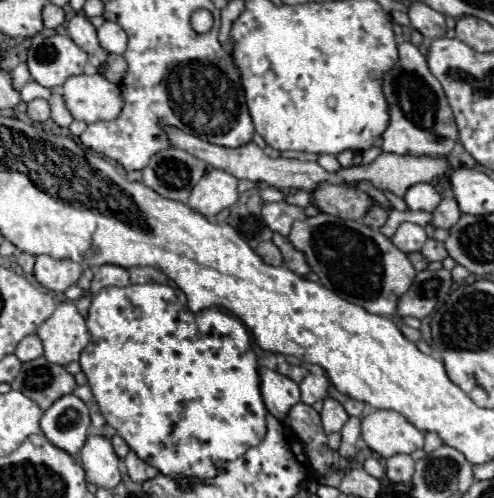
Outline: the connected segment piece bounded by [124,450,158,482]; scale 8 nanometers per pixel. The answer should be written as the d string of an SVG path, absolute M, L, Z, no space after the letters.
M134 450L128 452L124 462L126 462L126 468L128 468L128 476L134 482L144 482L144 480L150 480L150 478L154 478L158 474L158 470L154 466L150 466L148 462L144 462L142 458L138 458Z

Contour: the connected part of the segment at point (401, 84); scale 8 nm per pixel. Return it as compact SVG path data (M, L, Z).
M412 42L398 46L400 60L384 76L384 94L390 104L390 124L382 134L382 150L400 156L448 156L458 142L458 128L454 124L452 108L438 80L432 76L426 58Z

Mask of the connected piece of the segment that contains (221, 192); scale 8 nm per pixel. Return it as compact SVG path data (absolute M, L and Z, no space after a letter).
M210 168L202 176L202 180L192 188L188 206L200 212L202 216L210 218L216 216L220 210L230 208L236 200L238 200L238 178L224 170Z

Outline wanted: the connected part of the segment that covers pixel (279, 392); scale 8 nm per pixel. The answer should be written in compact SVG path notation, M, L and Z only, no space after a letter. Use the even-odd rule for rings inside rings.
M258 368L260 374L260 390L264 404L270 414L278 420L286 418L286 412L300 402L300 388L288 376L282 376L270 368Z

